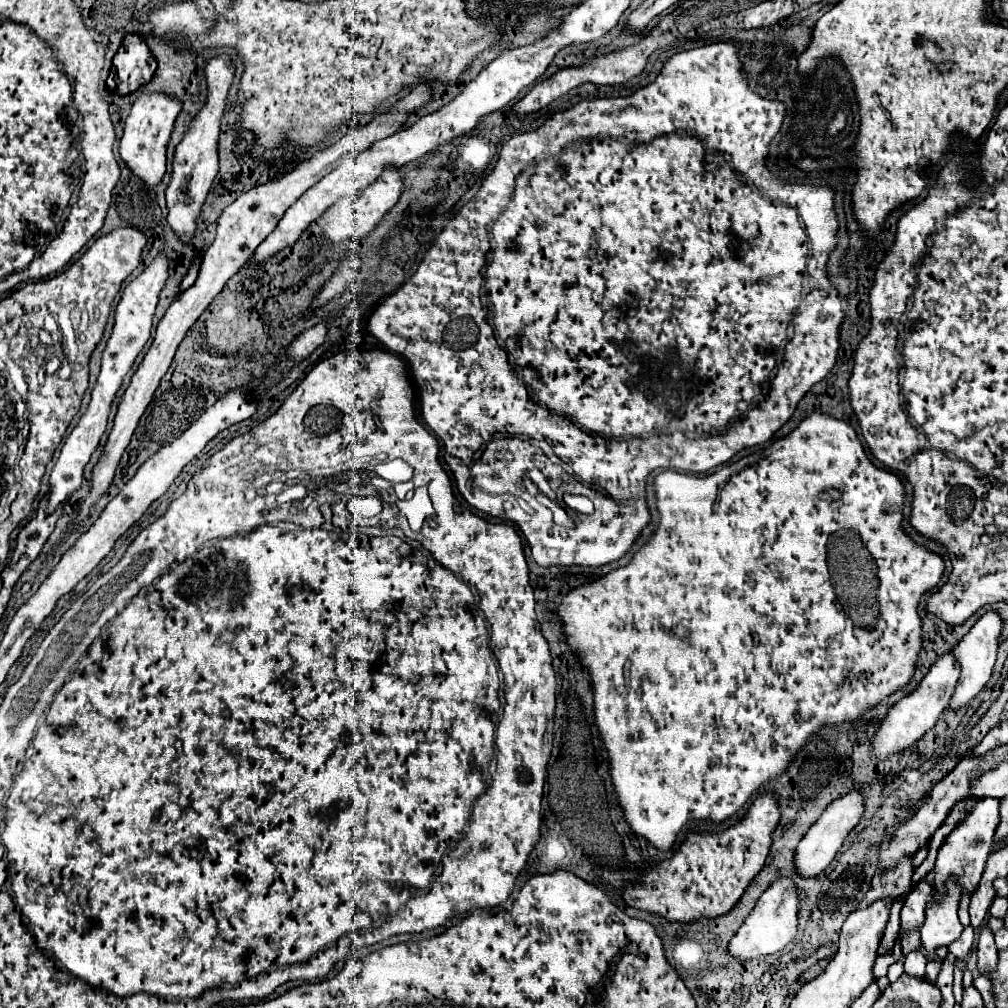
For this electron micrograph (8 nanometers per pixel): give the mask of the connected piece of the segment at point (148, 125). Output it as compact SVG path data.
M140 93L124 123L120 155L126 161L128 169L136 177L140 177L148 187L154 187L162 181L162 175L166 171L166 143L180 111L182 101L178 97L170 97L166 93Z

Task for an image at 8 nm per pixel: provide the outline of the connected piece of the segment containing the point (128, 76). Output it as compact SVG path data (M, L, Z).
M138 33L126 35L122 47L114 55L114 65L108 75L108 89L120 95L134 93L146 85L156 71L156 59L150 53L144 37Z

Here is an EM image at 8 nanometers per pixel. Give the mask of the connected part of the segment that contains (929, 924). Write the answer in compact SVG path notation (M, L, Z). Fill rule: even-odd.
M950 881L950 897L946 897L946 901L942 901L942 905L938 907L934 907L934 899L930 897L926 905L926 919L920 929L922 947L926 951L934 953L936 947L950 945L962 935L964 927L958 921L956 909L958 909L958 889L954 889L954 881Z

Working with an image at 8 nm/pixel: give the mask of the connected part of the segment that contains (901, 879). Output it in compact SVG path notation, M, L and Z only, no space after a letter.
M910 857L902 859L894 869L890 871L878 871L872 879L870 891L866 893L866 897L860 901L858 909L864 909L866 905L872 905L874 901L882 899L882 897L898 897L902 893L908 893L912 887L912 865L910 865Z

